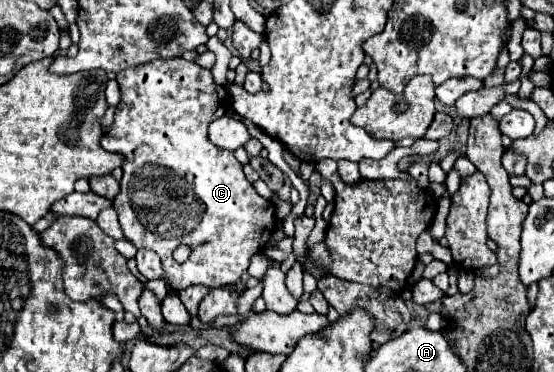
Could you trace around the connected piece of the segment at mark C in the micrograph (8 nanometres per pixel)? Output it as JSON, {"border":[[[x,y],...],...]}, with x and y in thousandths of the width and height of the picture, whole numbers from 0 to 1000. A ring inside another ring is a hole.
{"border":[[[330,156],[273,161],[269,172],[255,172],[255,183],[215,194],[208,215],[218,242],[218,274],[208,285],[204,339],[182,366],[182,398],[222,419],[218,516],[204,532],[204,559],[215,575],[226,640],[247,672],[265,667],[287,683],[305,763],[319,785],[348,763],[377,774],[424,763],[446,726],[449,694],[486,651],[496,613],[496,559],[446,489],[421,409],[392,398],[374,371],[377,333],[417,285],[413,247],[384,220],[377,188]],[[323,656],[348,667],[345,699],[330,710],[312,699],[312,672]]]}

